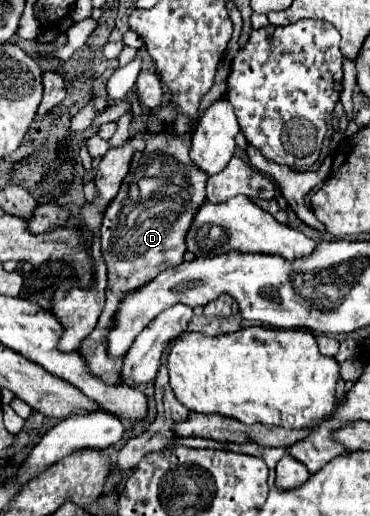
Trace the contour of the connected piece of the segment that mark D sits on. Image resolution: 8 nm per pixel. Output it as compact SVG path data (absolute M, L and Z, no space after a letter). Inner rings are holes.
M174 130L160 134L146 132L144 140L146 150L134 154L130 172L102 218L100 250L108 270L106 306L94 332L80 344L80 352L90 372L106 384L122 382L122 360L110 360L110 356L106 356L106 332L110 330L110 320L114 320L114 312L118 312L122 296L126 296L126 292L134 292L134 288L142 288L142 284L148 284L160 272L184 262L184 236L194 214L206 200L204 188L208 178L202 170L192 166L188 156L190 134L176 136Z

